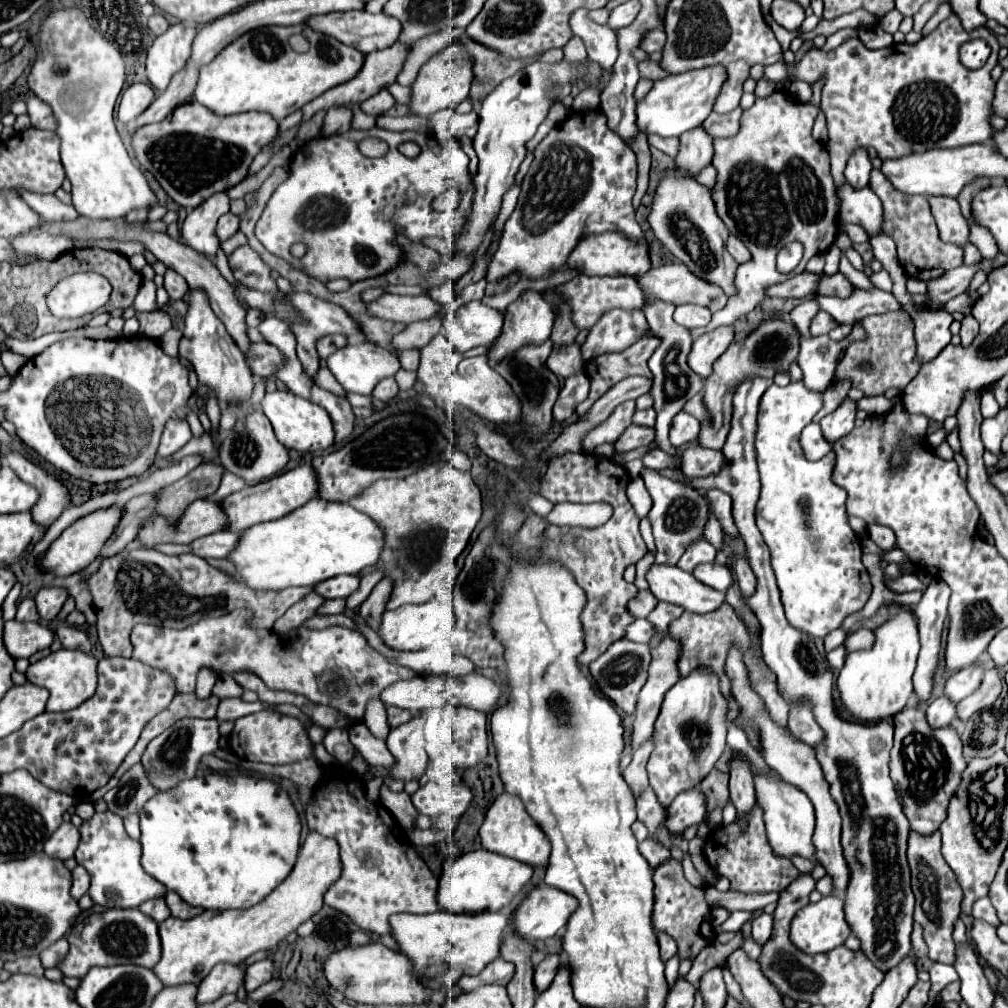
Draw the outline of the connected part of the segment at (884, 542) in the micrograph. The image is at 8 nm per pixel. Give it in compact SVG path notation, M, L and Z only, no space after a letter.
M869 524L869 526L867 526L867 536L869 536L877 546L881 546L883 550L893 550L893 546L895 546L895 534L893 534L893 530L887 528L887 526Z

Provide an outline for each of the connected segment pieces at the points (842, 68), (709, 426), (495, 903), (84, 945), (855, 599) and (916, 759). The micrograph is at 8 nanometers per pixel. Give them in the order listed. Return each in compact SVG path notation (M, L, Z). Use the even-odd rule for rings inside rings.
M951 14L947 20L943 20L929 36L923 36L917 44L891 44L881 50L869 50L863 46L859 38L847 38L837 48L825 52L821 48L809 48L799 62L787 62L787 80L783 84L789 84L793 80L802 80L815 84L817 80L825 80L821 88L821 104L827 118L827 130L829 130L829 142L827 150L831 154L831 176L835 180L835 190L839 190L845 182L843 170L847 164L847 158L855 148L861 146L873 146L881 160L887 158L899 158L907 156L909 152L925 152L931 148L957 148L967 144L983 144L989 142L993 136L993 128L989 124L991 112L991 100L995 92L995 82L991 80L991 70L997 64L997 52L999 44L991 30L985 26L975 28L967 32L961 26L959 16ZM983 38L991 46L991 56L983 68L967 70L963 64L959 64L959 44L965 40Z
M765 318L759 322L753 332L749 332L743 340L733 342L723 356L713 366L711 376L705 380L705 404L711 412L711 420L701 424L699 442L701 446L709 448L723 448L727 434L731 430L731 416L733 416L733 394L737 386L745 380L765 376L773 378L775 374L789 374L789 366L799 356L801 334L787 318Z
M483 848L473 850L453 860L449 870L445 870L445 874L439 880L437 902L443 910L453 914L477 914L485 910L497 912L511 904L511 900L527 886L531 876L533 876L533 868L523 862L503 858Z
M111 908L103 912L93 912L81 922L77 922L67 934L69 954L59 964L65 976L83 978L93 966L117 966L117 964L139 964L153 968L161 956L161 940L157 934L157 924L141 910L121 910Z
M791 382L785 388L773 384L761 398L755 432L755 458L761 476L761 498L757 502L755 514L757 526L771 552L771 566L777 576L777 586L781 590L781 602L787 620L801 632L817 638L825 638L831 630L839 628L849 614L859 612L873 590L869 572L861 562L859 536L847 524L847 492L843 492L843 488L839 488L831 480L831 468L835 468L835 453L831 450L823 460L809 462L799 446L801 430L813 420L821 406L823 396L805 388L803 382Z
M905 706L893 718L895 746L891 750L891 778L897 796L903 804L903 812L917 832L935 832L947 816L947 804L959 786L959 776L967 766L963 758L963 744L957 730L951 726L931 728L925 718L925 710L917 706Z

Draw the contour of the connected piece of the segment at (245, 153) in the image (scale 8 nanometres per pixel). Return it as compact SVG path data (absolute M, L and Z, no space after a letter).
M199 102L177 106L161 122L145 124L131 134L131 148L137 162L149 170L161 188L185 208L197 208L215 192L225 192L239 184L265 144L279 134L279 124L271 114L243 112L219 116Z

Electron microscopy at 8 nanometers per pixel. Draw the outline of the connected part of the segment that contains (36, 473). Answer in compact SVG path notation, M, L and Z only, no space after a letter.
M5 452L5 462L15 468L15 472L21 476L23 482L35 486L39 490L39 500L31 508L31 516L35 524L49 528L65 508L71 504L71 496L67 488L53 476L49 476L45 470L23 458L15 452Z

